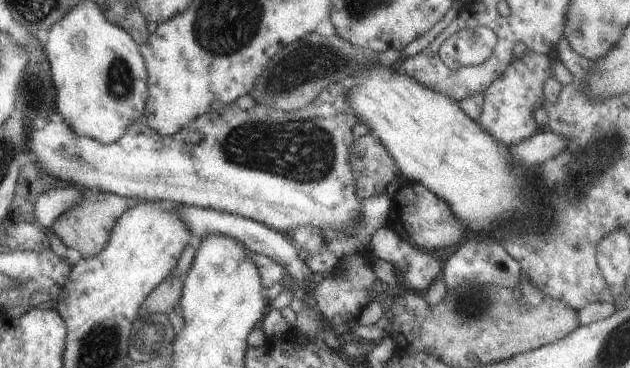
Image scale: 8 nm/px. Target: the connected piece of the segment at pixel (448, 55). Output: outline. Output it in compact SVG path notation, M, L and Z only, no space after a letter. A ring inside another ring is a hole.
M465 27L455 31L451 36L448 36L442 45L438 48L438 57L449 70L454 70L460 66L477 65L487 59L492 53L492 48L496 43L497 36L492 33L487 27Z

